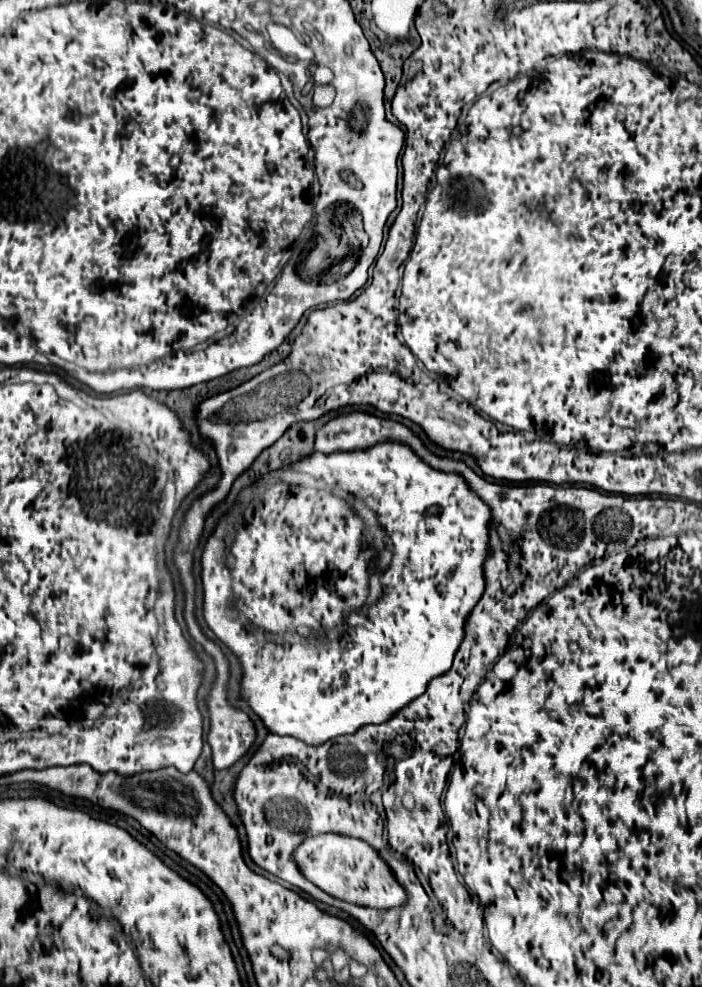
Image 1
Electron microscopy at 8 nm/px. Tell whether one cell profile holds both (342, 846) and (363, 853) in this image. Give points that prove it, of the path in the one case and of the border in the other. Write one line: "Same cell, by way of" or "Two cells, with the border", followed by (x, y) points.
Same cell, by way of (353, 850)

